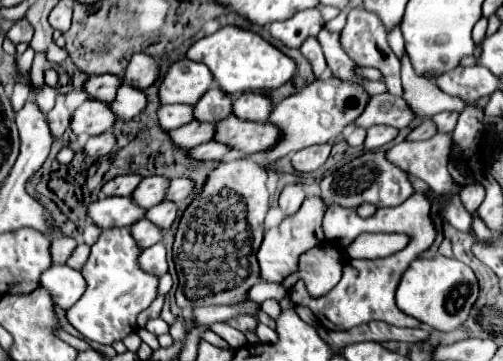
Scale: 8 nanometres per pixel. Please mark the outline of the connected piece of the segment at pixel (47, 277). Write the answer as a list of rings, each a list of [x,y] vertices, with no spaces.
[[[54,263],[40,275],[40,285],[50,291],[56,307],[60,309],[70,309],[86,291],[86,281],[80,271]]]

